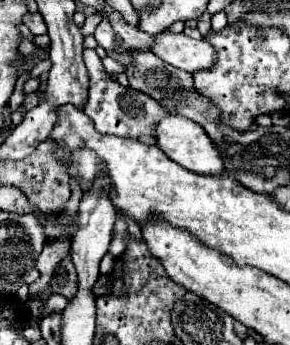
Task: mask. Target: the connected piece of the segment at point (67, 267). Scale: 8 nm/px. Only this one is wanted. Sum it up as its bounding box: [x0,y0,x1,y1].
[50,258,78,300]

